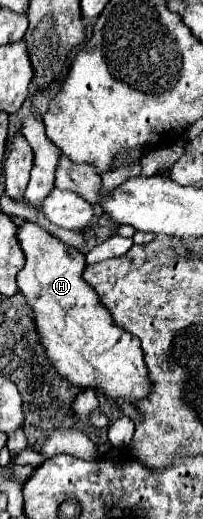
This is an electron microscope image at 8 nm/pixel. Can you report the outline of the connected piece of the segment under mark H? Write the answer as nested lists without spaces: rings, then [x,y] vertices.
[[[26,223],[24,227],[18,229],[18,241],[26,255],[26,265],[18,273],[18,287],[26,297],[28,305],[34,309],[36,331],[42,337],[46,353],[56,371],[62,377],[66,377],[72,385],[82,389],[100,389],[108,399],[116,403],[118,401],[136,403],[148,397],[152,391],[152,381],[148,377],[148,369],[140,349],[140,339],[132,337],[130,333],[112,323],[112,315],[100,305],[96,291],[82,279],[82,273],[86,269],[84,255],[78,249],[52,237],[34,223]]]

